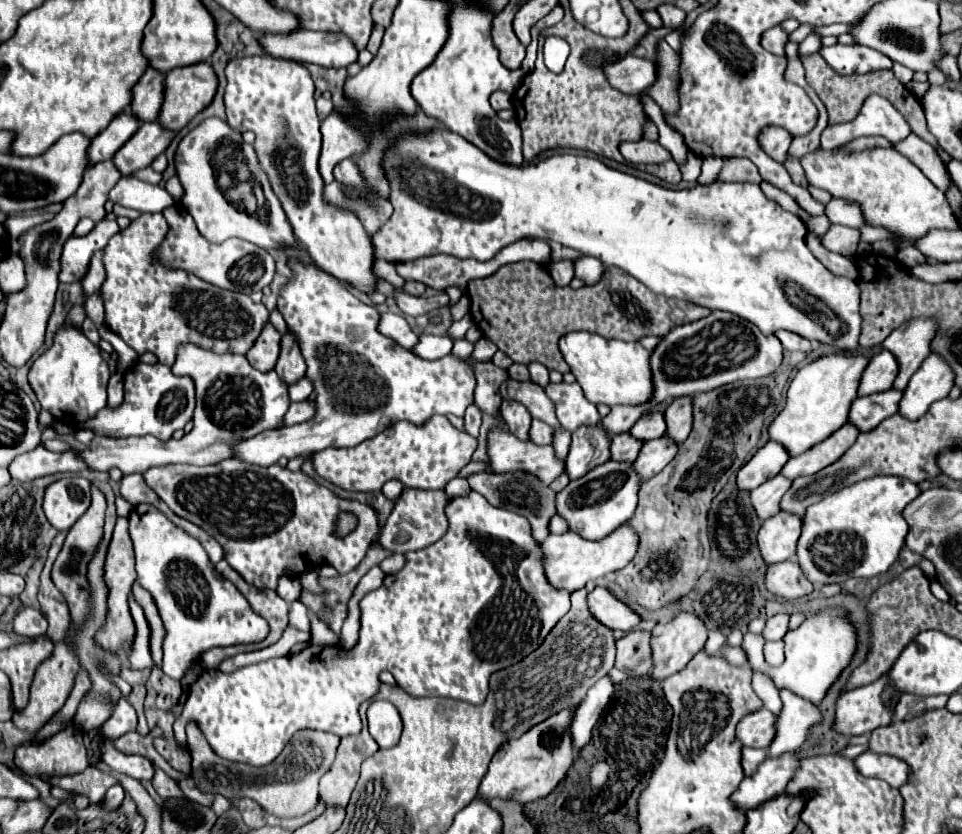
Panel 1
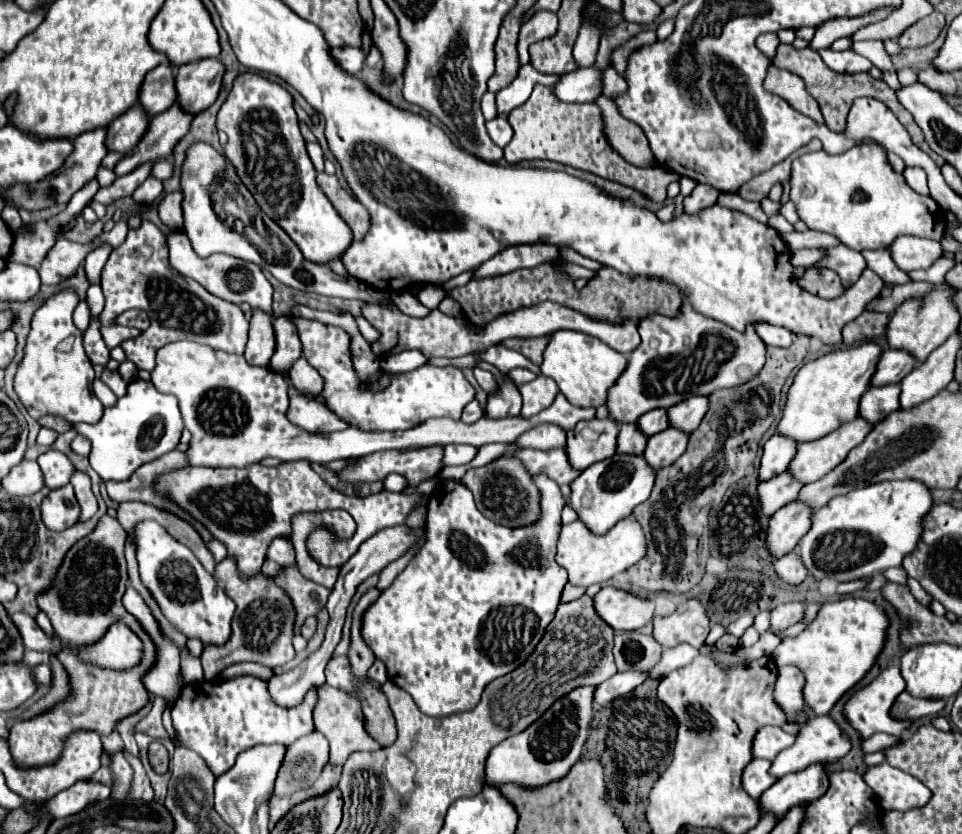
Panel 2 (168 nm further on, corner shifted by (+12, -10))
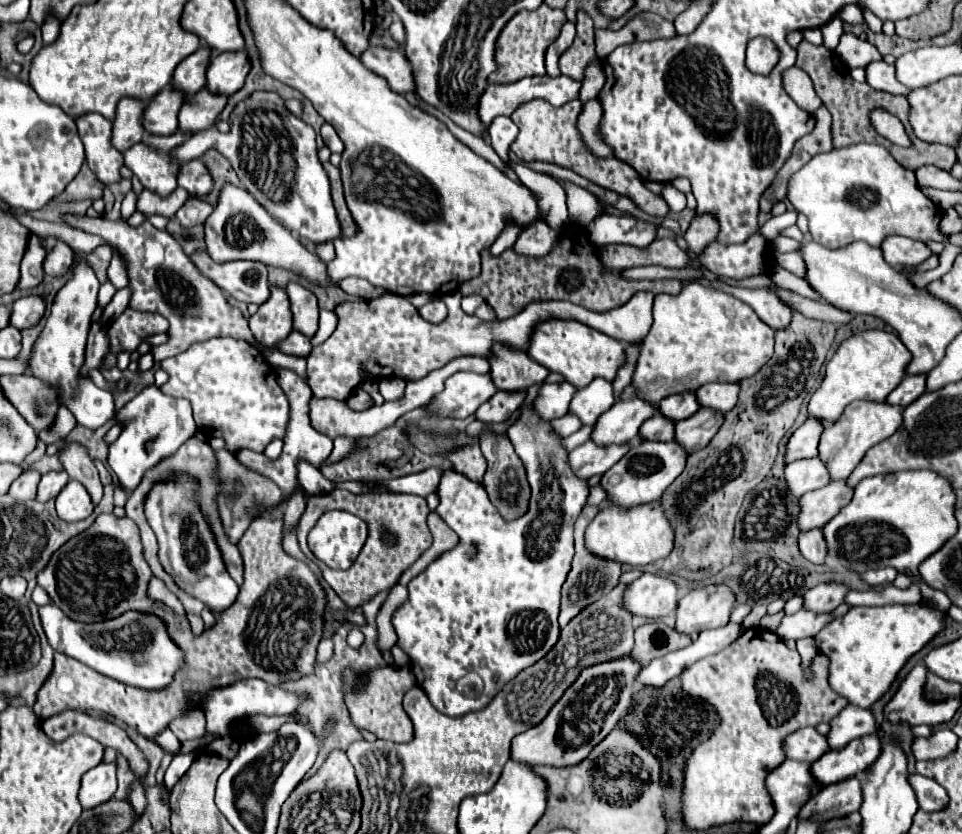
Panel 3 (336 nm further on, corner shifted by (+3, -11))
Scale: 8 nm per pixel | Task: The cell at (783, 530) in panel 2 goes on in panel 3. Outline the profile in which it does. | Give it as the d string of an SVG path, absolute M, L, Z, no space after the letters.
M831 482L825 488L807 492L799 500L797 528L799 532L809 532L813 528L825 526L845 504L849 504L853 488L843 482Z

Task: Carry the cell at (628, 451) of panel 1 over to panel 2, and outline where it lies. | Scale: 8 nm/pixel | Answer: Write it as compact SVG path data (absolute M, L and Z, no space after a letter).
M626 423L620 427L618 435L618 453L630 453L630 455L642 455L644 447L648 443L648 435L644 435L636 423Z

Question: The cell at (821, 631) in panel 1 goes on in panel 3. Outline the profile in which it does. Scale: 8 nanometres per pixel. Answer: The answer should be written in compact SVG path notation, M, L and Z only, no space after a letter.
M891 604L891 606L853 606L843 618L837 618L829 622L825 628L821 628L815 634L815 646L821 654L829 658L829 686L835 694L843 696L849 704L859 708L869 708L875 700L879 700L895 680L897 672L903 668L903 664L919 652L937 632L943 630L943 612L937 612L935 608L927 604Z

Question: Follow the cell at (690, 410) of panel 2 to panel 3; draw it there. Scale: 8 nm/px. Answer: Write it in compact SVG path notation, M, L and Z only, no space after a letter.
M705 384L697 390L697 402L701 408L711 408L715 412L729 412L737 402L739 384Z

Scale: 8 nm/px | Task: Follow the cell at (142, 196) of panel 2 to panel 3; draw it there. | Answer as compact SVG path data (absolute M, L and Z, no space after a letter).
M135 144L129 152L123 152L125 166L133 170L133 174L141 180L143 188L159 194L169 196L177 188L177 168L181 166L173 160L171 152L161 154L145 144Z

